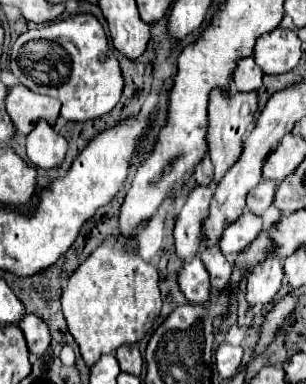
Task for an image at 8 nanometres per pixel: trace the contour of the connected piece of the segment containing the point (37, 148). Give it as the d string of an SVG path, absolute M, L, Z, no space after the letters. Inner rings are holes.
M40 119L36 123L36 127L32 129L32 133L28 135L26 149L28 149L28 159L36 167L52 169L64 161L68 141L52 125L48 125L44 119Z

